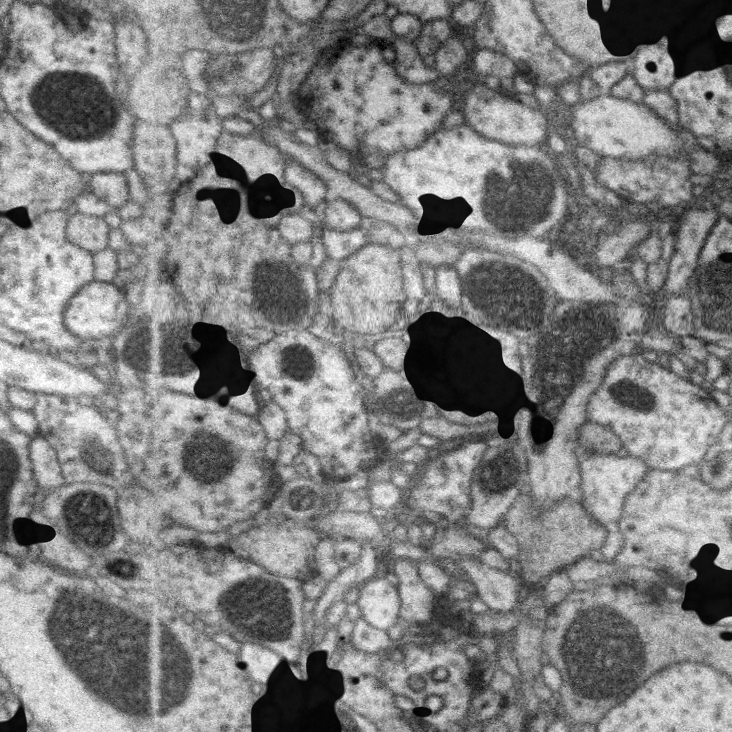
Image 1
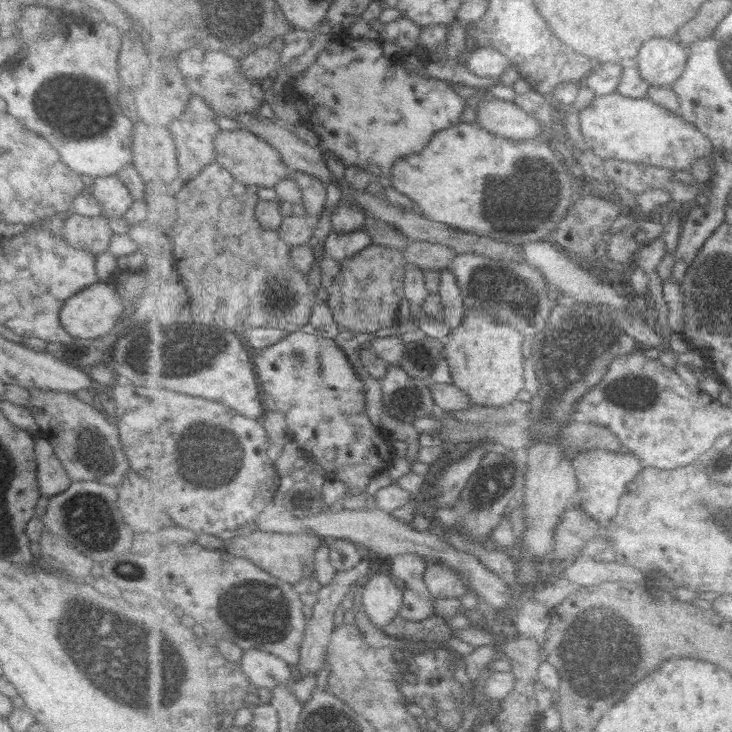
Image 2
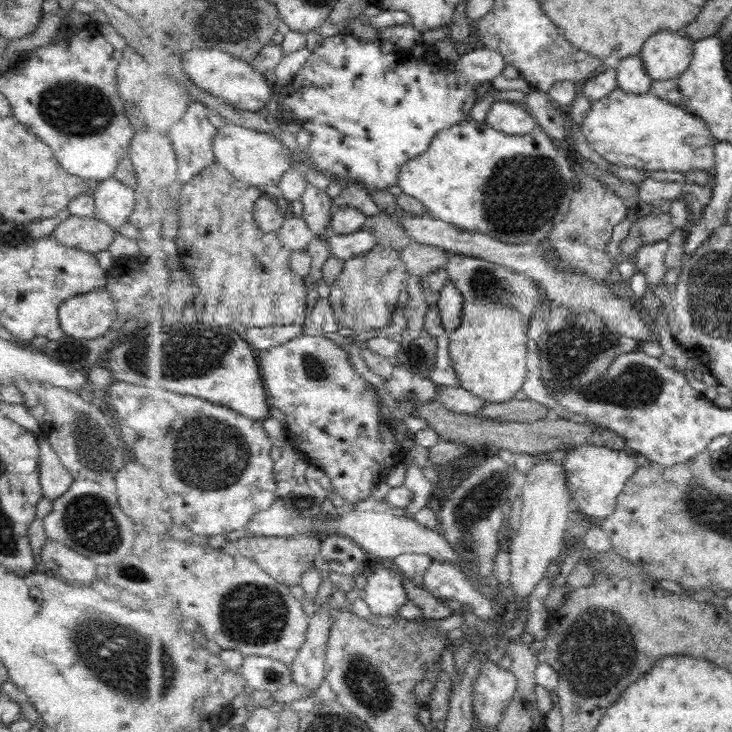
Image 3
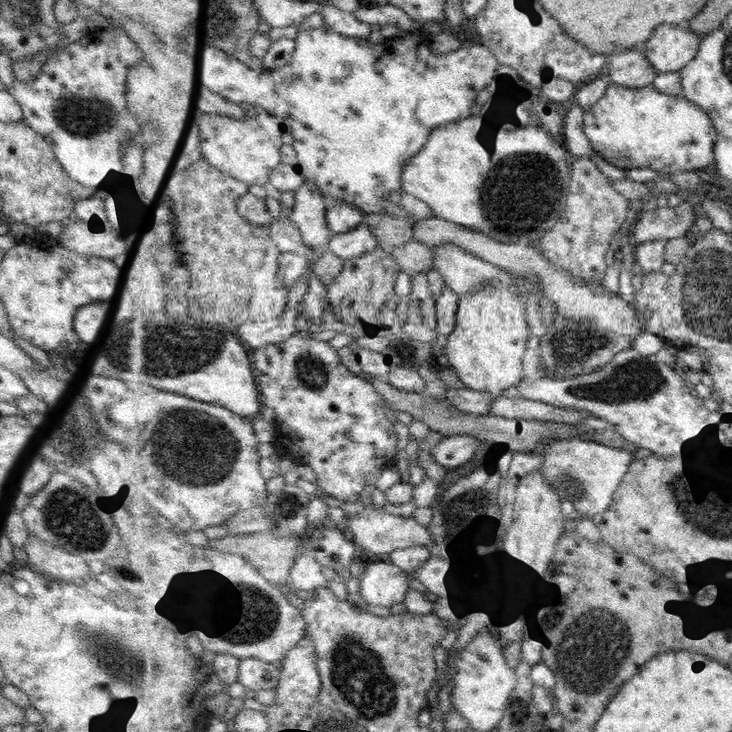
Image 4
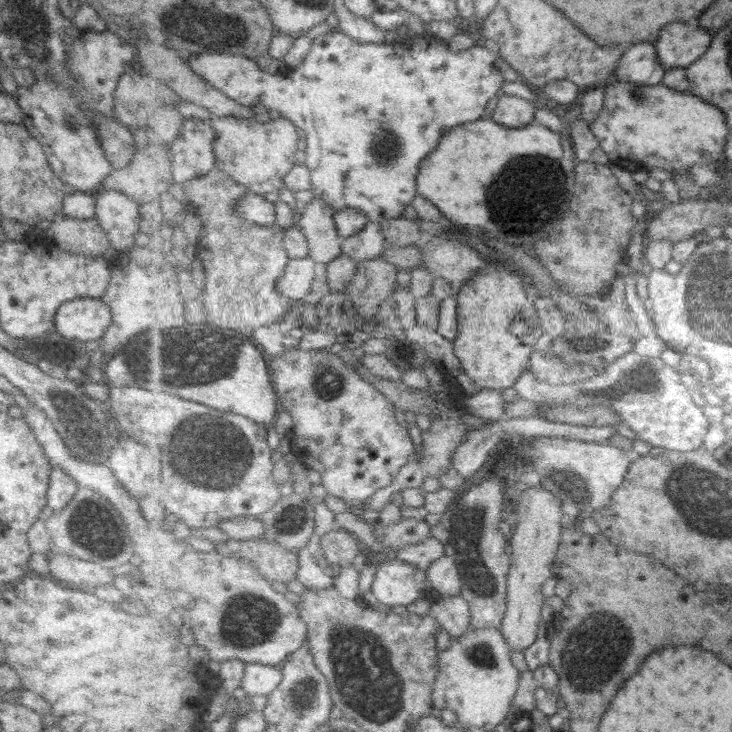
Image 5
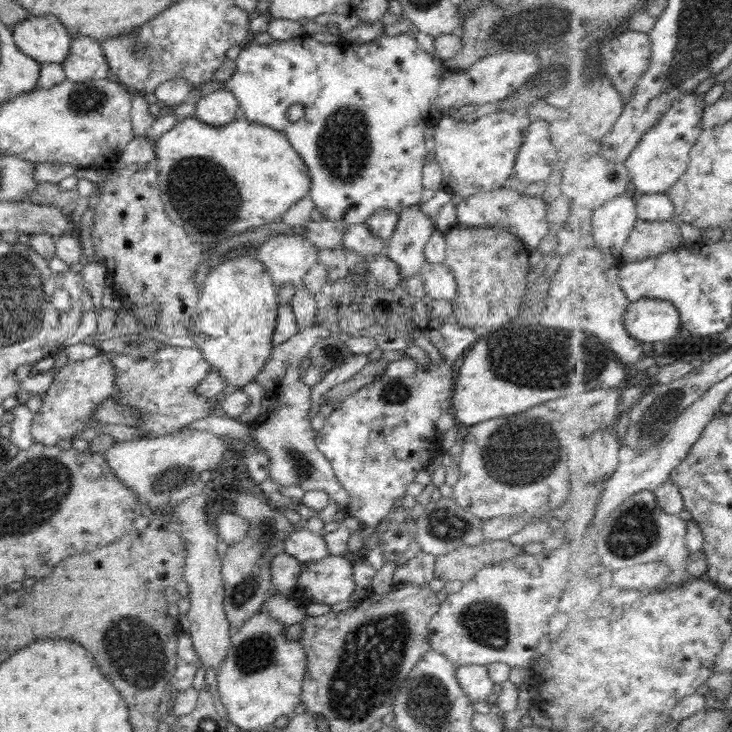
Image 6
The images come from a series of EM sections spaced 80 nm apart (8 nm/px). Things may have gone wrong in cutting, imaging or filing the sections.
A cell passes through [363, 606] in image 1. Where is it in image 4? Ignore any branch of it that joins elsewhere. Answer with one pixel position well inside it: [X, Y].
[383, 585]

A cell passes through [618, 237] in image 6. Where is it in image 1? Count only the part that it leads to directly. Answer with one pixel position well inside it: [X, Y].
[111, 187]

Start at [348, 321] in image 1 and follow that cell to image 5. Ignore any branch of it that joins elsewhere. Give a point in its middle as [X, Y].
[375, 279]

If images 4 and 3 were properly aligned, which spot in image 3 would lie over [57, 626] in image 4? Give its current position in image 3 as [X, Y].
[67, 630]

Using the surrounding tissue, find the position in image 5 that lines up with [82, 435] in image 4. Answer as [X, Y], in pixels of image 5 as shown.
[106, 444]

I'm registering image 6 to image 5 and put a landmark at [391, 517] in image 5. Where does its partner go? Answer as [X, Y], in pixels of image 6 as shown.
[340, 517]

